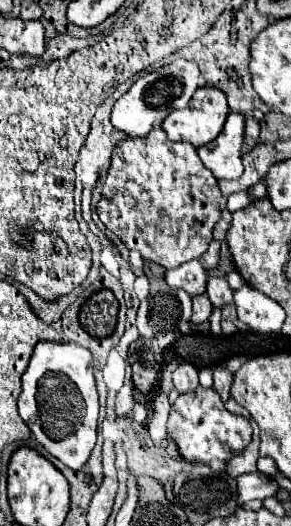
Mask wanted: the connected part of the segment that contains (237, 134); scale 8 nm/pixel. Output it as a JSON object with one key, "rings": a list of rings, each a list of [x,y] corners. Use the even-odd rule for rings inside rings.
{"rings":[[[230,112],[218,138],[198,148],[198,156],[218,180],[220,178],[236,180],[244,172],[240,154],[242,140],[244,140],[244,114]]]}

